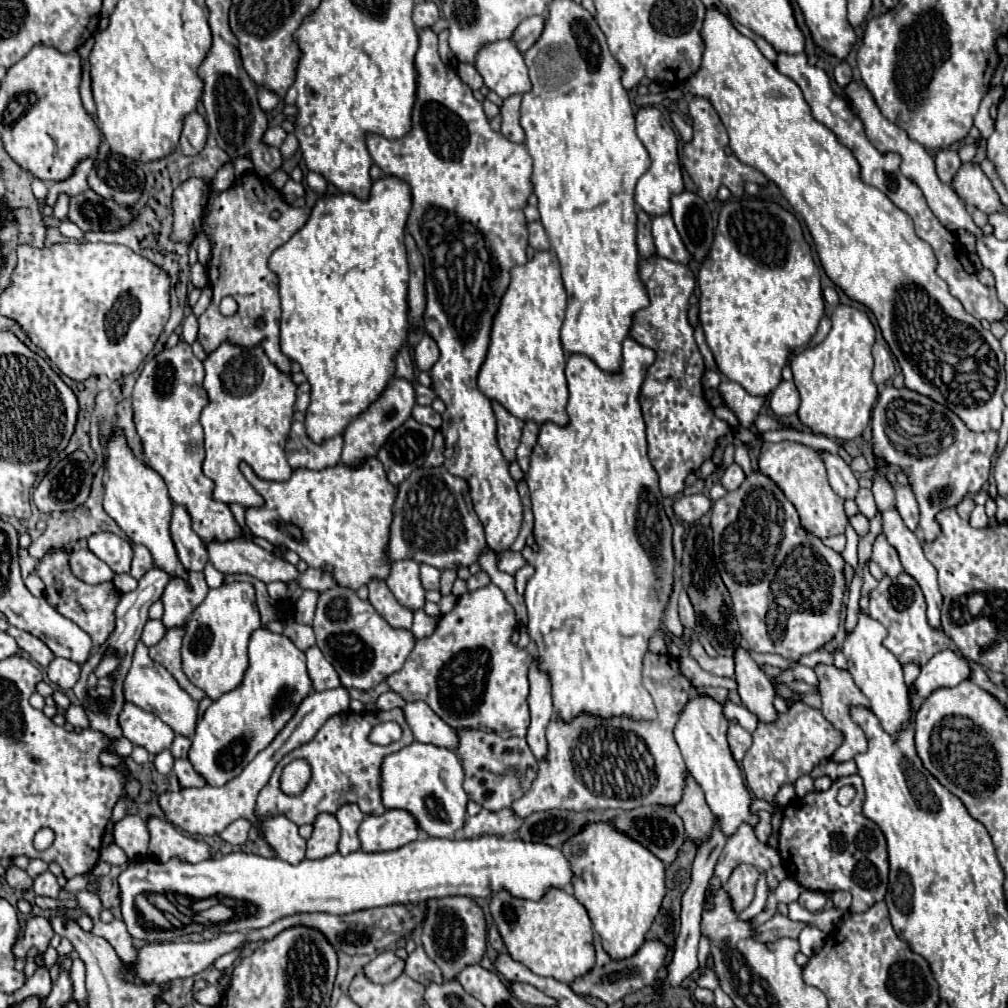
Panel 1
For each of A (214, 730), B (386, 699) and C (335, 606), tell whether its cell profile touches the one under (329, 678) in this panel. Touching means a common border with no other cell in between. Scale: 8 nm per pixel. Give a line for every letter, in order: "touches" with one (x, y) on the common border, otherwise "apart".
A: touches (307, 672)
B: apart
C: touches (330, 663)

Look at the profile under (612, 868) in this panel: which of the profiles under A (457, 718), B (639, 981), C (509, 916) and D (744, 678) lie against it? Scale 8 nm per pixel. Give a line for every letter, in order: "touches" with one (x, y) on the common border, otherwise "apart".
A: apart
B: touches (629, 956)
C: touches (584, 908)
D: apart

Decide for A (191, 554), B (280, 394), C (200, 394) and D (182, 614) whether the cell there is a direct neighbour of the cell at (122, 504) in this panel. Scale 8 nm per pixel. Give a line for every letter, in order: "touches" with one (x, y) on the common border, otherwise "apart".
A: touches (174, 543)
B: apart
C: touches (162, 478)
D: touches (180, 577)

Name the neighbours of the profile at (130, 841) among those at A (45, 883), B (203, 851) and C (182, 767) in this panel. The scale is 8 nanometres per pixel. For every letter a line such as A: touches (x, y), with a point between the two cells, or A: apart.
A: apart
B: touches (147, 835)
C: apart

